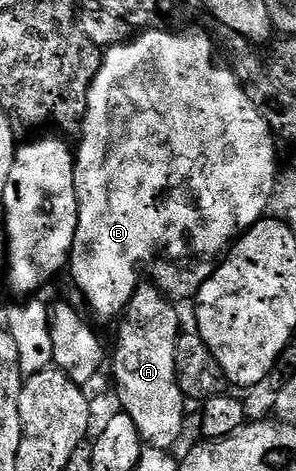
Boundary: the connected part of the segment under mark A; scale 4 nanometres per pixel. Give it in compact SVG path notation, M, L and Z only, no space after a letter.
M153 282L139 283L132 294L118 328L118 345L114 348L114 384L118 387L121 411L136 422L136 430L142 436L143 445L152 448L173 449L173 444L182 436L186 424L187 397L183 396L176 378L176 342L180 335L178 312L175 305Z

